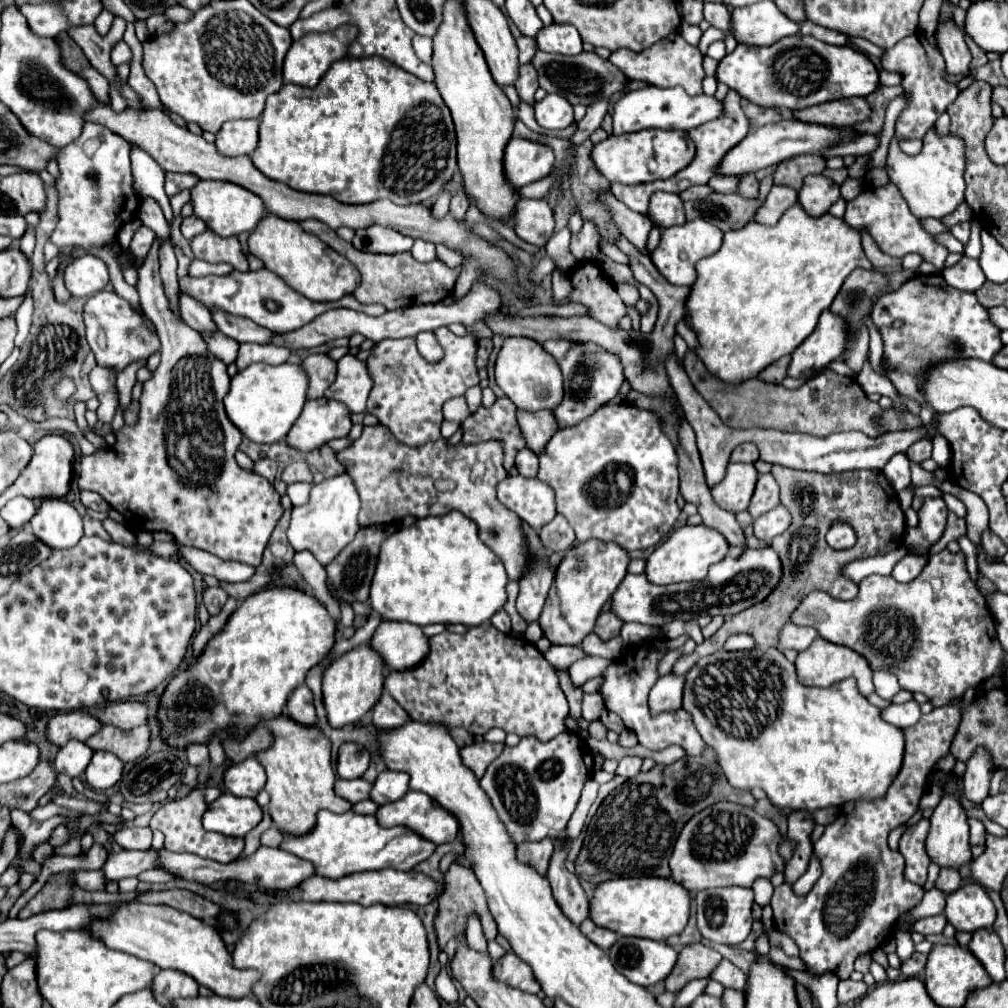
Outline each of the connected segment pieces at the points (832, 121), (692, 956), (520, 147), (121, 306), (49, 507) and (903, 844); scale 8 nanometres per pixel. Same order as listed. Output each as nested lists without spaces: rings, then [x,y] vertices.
[[[866,98],[832,100],[832,102],[824,102],[824,104],[794,112],[794,116],[802,122],[816,122],[816,124],[838,126],[838,128],[848,128],[858,122],[864,122],[870,114],[872,114],[872,108],[866,102]]]
[[[686,944],[678,954],[678,962],[670,976],[666,978],[666,990],[682,990],[690,980],[710,976],[710,972],[720,964],[722,956],[706,944]]]
[[[512,138],[504,152],[504,176],[520,188],[546,178],[554,168],[554,154],[548,146],[524,138]]]
[[[98,292],[84,304],[84,324],[86,336],[92,352],[96,354],[96,362],[102,366],[112,366],[114,370],[126,368],[130,362],[138,358],[148,358],[152,352],[160,348],[160,340],[154,332],[150,332],[138,312],[130,308],[130,304],[116,296],[116,292]]]
[[[60,498],[44,500],[30,520],[30,526],[34,536],[44,540],[44,544],[52,550],[72,548],[82,538],[80,514]]]
[[[922,818],[918,824],[906,828],[906,832],[900,838],[900,854],[906,860],[904,876],[906,880],[918,886],[924,886],[926,870],[930,864],[930,858],[926,856],[926,844],[924,844],[928,836],[928,828],[930,828],[930,822]]]

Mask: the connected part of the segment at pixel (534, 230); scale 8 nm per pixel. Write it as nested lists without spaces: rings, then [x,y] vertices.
[[[520,198],[510,214],[510,222],[516,236],[534,246],[544,246],[554,232],[554,214],[546,200]]]

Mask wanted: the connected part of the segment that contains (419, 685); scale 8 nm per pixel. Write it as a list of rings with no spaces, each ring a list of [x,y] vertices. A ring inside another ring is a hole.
[[[490,622],[468,628],[466,634],[442,632],[432,636],[428,656],[410,670],[391,671],[384,680],[384,688],[412,718],[422,722],[430,720],[448,726],[462,726],[472,736],[484,736],[490,728],[498,726],[506,732],[516,732],[518,736],[534,734],[538,740],[546,742],[566,730],[564,718],[568,716],[568,700],[560,688],[554,666],[546,664],[546,658],[532,642],[498,632]]]

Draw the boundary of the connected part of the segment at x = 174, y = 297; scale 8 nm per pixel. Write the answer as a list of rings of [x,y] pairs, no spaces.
[[[162,240],[160,246],[160,276],[166,288],[166,296],[170,296],[170,308],[178,312],[178,278],[176,278],[176,256],[174,248],[168,240]]]

